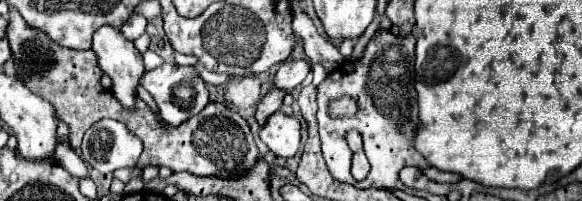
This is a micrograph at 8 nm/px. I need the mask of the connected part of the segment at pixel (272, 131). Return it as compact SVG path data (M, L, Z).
M274 113L260 129L260 139L278 157L294 157L300 145L300 123L292 115Z

